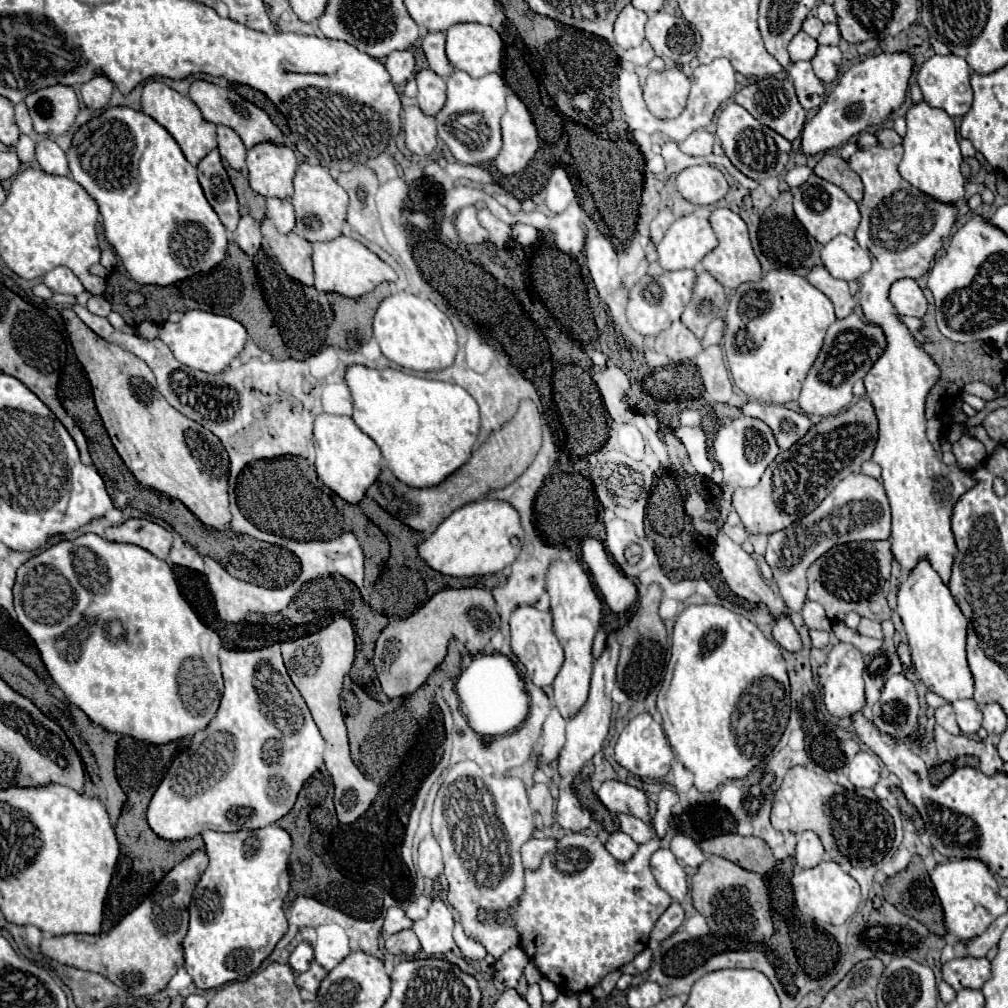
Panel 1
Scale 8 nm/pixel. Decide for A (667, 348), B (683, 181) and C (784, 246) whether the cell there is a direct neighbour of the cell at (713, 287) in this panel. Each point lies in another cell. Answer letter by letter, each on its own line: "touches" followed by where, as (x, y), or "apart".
A: touches (689, 329)
B: apart
C: apart

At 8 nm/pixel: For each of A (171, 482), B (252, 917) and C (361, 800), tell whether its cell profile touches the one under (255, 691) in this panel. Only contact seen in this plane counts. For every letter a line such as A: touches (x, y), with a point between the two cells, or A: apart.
A: apart
B: touches (238, 830)
C: touches (304, 701)

